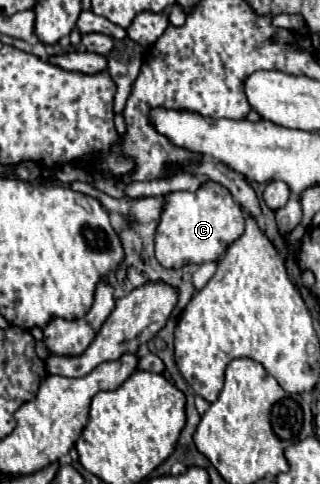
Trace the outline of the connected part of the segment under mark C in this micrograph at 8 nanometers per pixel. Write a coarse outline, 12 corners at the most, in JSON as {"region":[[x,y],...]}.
{"region":[[209,178],[167,192],[155,232],[165,268],[217,260],[245,214]]}

